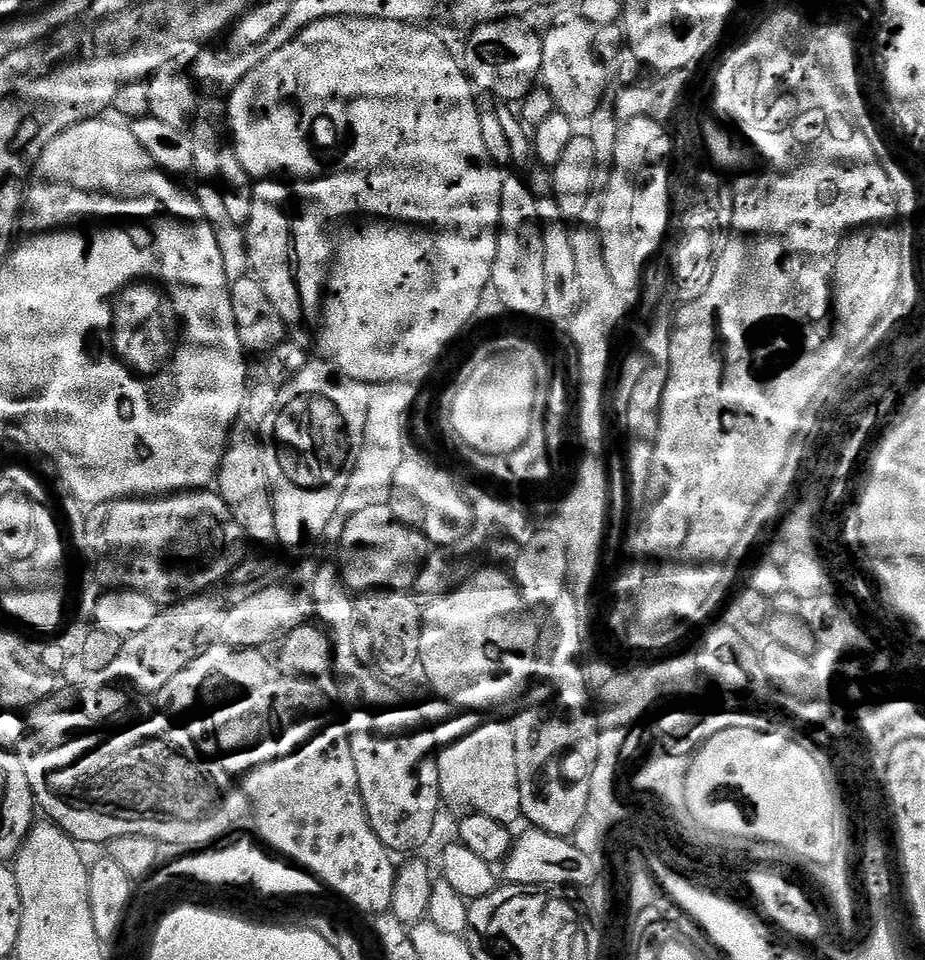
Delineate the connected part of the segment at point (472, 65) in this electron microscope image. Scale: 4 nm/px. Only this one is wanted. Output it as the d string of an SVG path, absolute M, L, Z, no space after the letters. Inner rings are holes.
M520 18L498 20L484 24L469 35L472 37L468 40L466 71L481 93L489 92L500 102L523 101L542 76L543 39L537 33L535 36L524 23Z

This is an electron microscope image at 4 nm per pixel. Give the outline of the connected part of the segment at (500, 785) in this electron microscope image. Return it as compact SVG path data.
M492 720L489 724L480 724L473 732L465 734L461 740L456 740L453 744L448 744L444 749L439 749L436 757L438 774L440 775L440 794L445 805L453 804L456 808L464 808L460 810L467 810L469 813L477 816L489 816L494 818L500 824L507 824L509 826L515 825L515 820L521 819L522 813L520 810L520 791L518 790L518 762L514 762L514 734L512 733L511 723L499 724L498 721Z

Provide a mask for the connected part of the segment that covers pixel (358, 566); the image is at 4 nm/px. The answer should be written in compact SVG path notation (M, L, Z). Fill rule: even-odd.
M391 503L382 506L369 506L358 514L347 517L343 521L344 529L340 532L339 572L345 586L356 594L367 594L373 590L391 590L402 592L411 589L416 583L420 567L428 559L430 541L419 528L411 528L396 517Z

